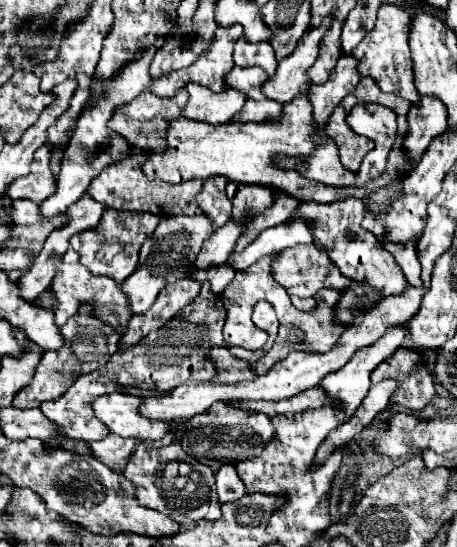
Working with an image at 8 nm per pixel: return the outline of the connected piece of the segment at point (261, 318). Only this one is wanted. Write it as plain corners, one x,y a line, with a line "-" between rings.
267,301
257,303
257,307
253,309
253,321
255,321
257,327
261,327
269,333
269,341
267,341
267,347
265,347
265,351
267,351
273,345
273,341
277,337
277,327
279,327
279,321
275,317
275,309

